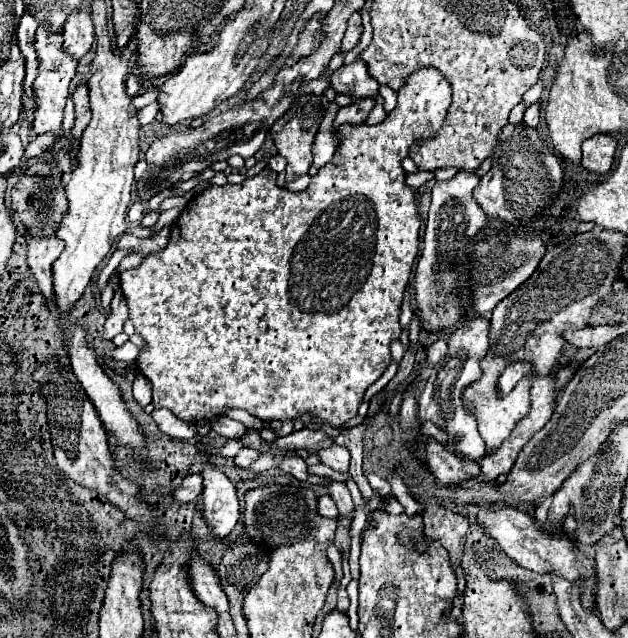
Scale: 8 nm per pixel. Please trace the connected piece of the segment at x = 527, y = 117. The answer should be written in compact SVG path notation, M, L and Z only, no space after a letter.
M536 102L534 106L530 106L530 108L524 112L524 126L536 128L536 126L538 126L538 116L540 116L540 104Z

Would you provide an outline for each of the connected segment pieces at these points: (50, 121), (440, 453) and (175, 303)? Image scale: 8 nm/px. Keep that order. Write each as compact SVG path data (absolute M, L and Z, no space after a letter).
M38 26L36 32L36 52L38 52L38 76L34 80L34 94L36 94L36 118L34 118L34 136L48 134L48 132L60 132L62 128L62 118L64 118L64 104L68 98L68 88L70 80L76 74L76 60L62 50L62 34L50 34L48 26Z
M436 440L428 442L426 448L426 464L430 474L444 486L452 486L458 482L464 482L470 476L478 474L478 466L474 462L462 462L460 458L454 458L452 452L448 452L442 444L438 446Z
M422 68L420 72L414 72L398 90L398 106L392 114L386 116L382 124L348 124L338 128L338 152L326 166L318 170L318 174L314 176L314 180L310 180L304 192L290 192L278 188L276 172L266 168L258 176L242 180L240 184L210 186L186 204L178 220L172 224L168 246L156 254L148 254L148 258L138 268L120 274L120 290L126 298L130 318L134 322L136 334L144 338L144 346L140 348L140 354L136 358L136 368L152 384L154 408L168 408L178 420L184 420L188 424L218 420L230 408L248 410L252 416L268 422L296 420L302 414L312 414L314 422L328 424L332 428L348 422L358 414L358 406L364 398L364 392L384 374L386 366L392 360L390 342L402 332L398 324L400 302L404 296L404 288L410 280L414 258L418 254L420 214L416 210L414 190L404 182L406 172L402 170L402 160L408 156L408 150L414 142L428 140L432 136L432 118L444 118L450 102L452 88L448 78L444 78L436 68Z

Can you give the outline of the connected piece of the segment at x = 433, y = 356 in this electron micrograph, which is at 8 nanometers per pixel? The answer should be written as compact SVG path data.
M436 340L436 342L434 342L430 348L428 348L428 352L426 352L426 358L428 358L428 362L432 362L432 364L438 364L438 362L444 358L446 350L448 350L448 344L446 344L444 340Z

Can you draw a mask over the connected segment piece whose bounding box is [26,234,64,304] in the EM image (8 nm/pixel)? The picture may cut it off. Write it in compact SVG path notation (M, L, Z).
M26 236L28 242L28 254L26 262L44 294L44 298L52 304L52 264L54 260L62 254L64 242L58 236L44 236L44 238L34 238Z

